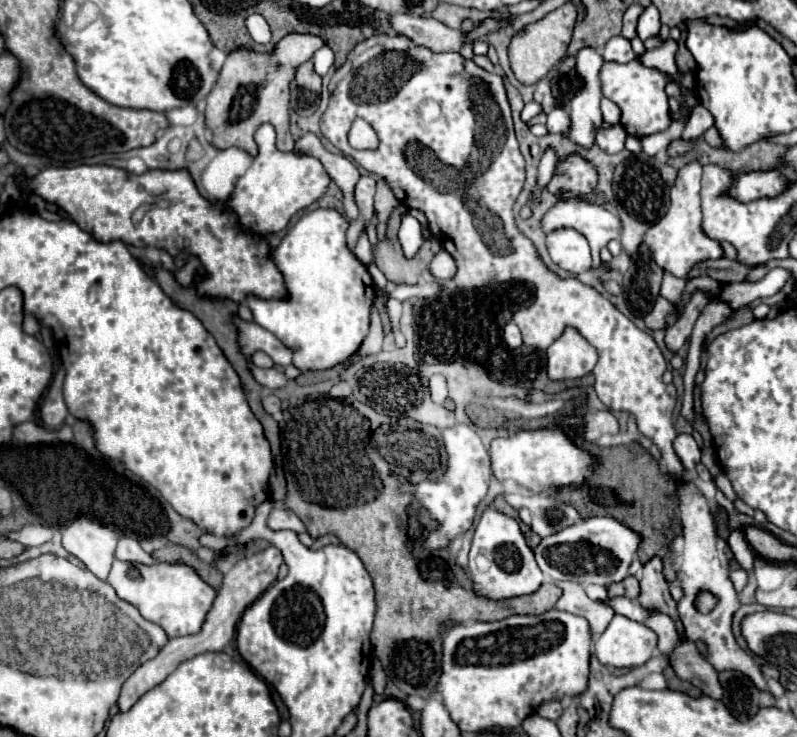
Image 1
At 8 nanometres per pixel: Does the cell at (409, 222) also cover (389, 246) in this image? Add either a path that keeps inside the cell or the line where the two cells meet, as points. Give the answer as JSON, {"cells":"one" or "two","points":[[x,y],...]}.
{"cells":"two","points":[[409,213],[402,219],[398,231],[398,239],[405,256],[407,258],[415,256],[422,248],[426,239]]}

